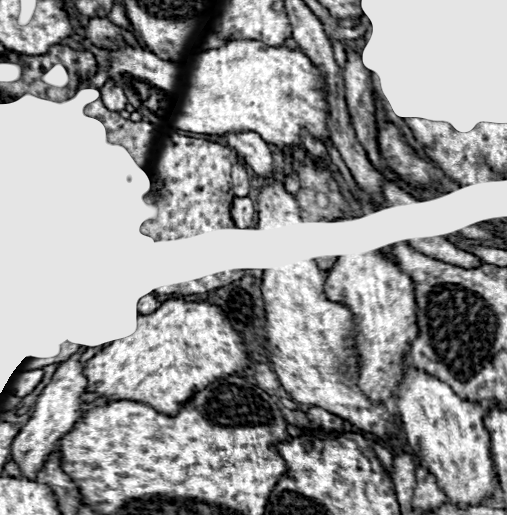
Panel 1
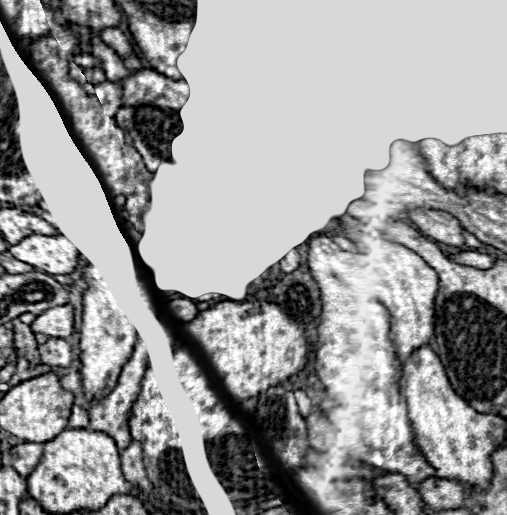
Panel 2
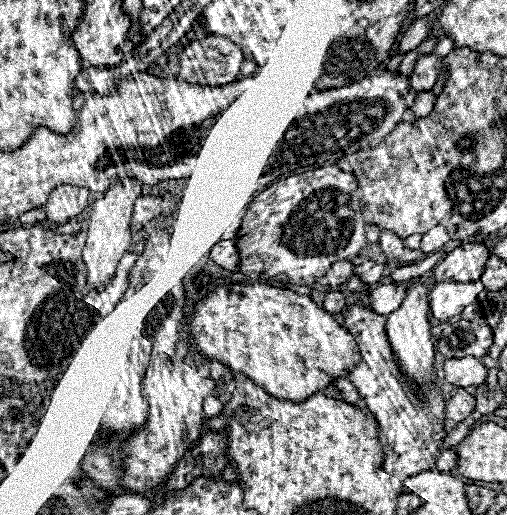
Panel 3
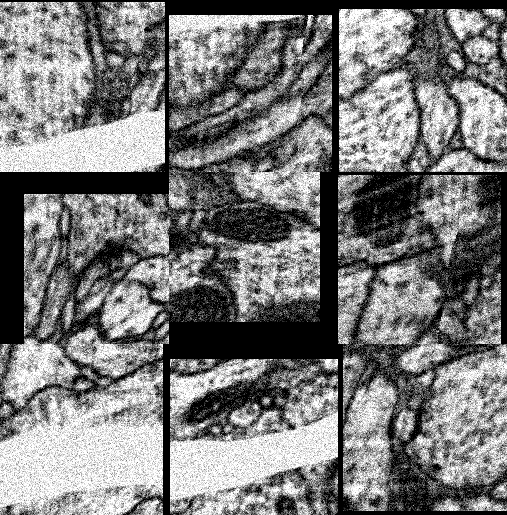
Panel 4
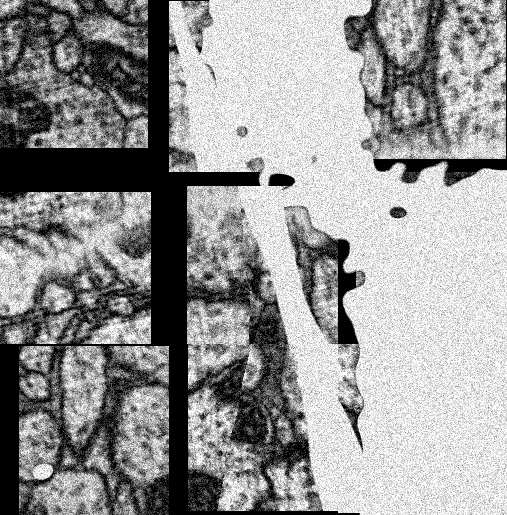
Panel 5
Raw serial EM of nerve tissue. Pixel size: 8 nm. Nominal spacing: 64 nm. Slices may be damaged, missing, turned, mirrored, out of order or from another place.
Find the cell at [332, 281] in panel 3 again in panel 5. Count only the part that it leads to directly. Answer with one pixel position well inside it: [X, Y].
[100, 276]

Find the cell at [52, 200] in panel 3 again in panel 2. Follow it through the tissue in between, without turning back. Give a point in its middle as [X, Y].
[438, 226]

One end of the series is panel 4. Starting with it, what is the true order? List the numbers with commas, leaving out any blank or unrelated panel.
4, 1, 5, 2, 3

